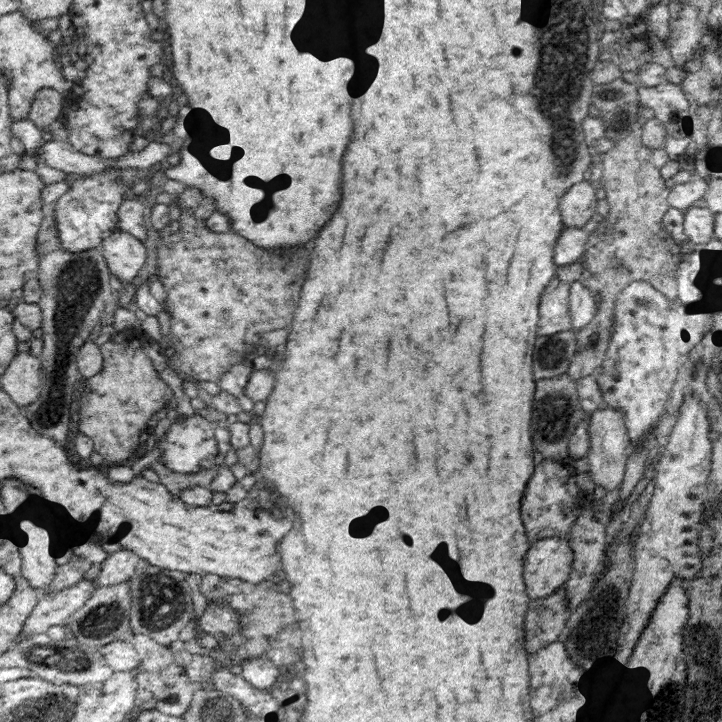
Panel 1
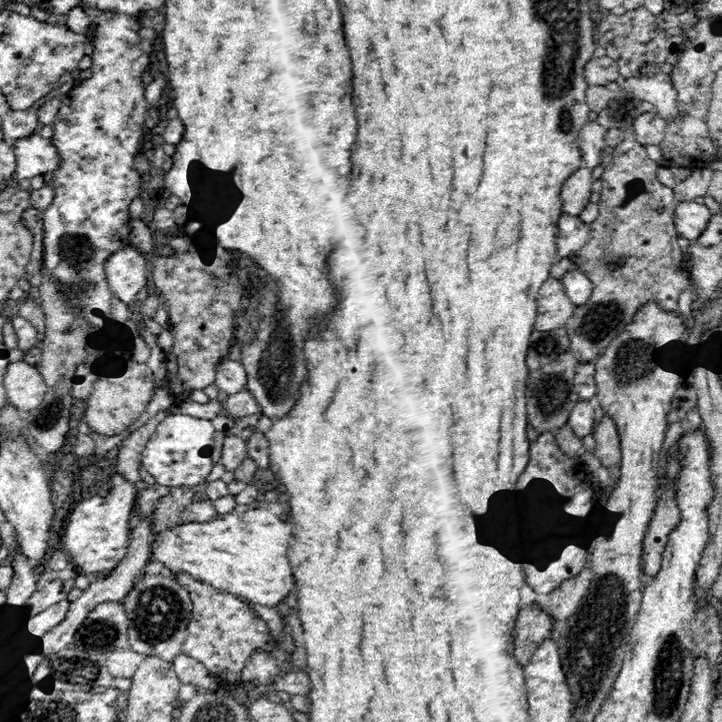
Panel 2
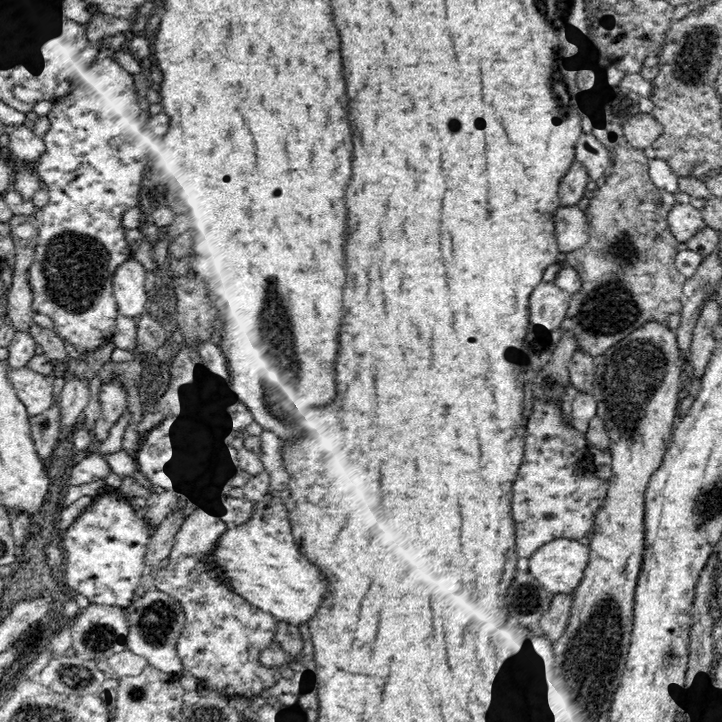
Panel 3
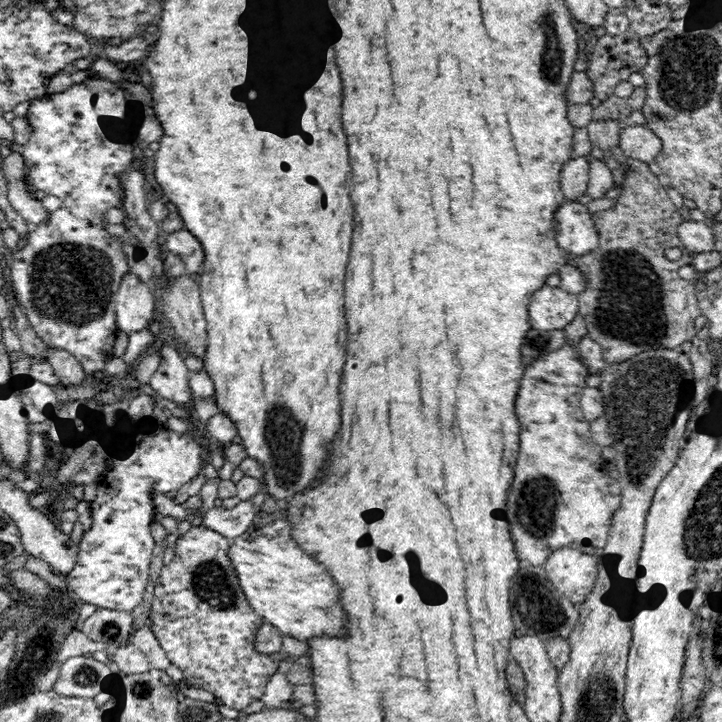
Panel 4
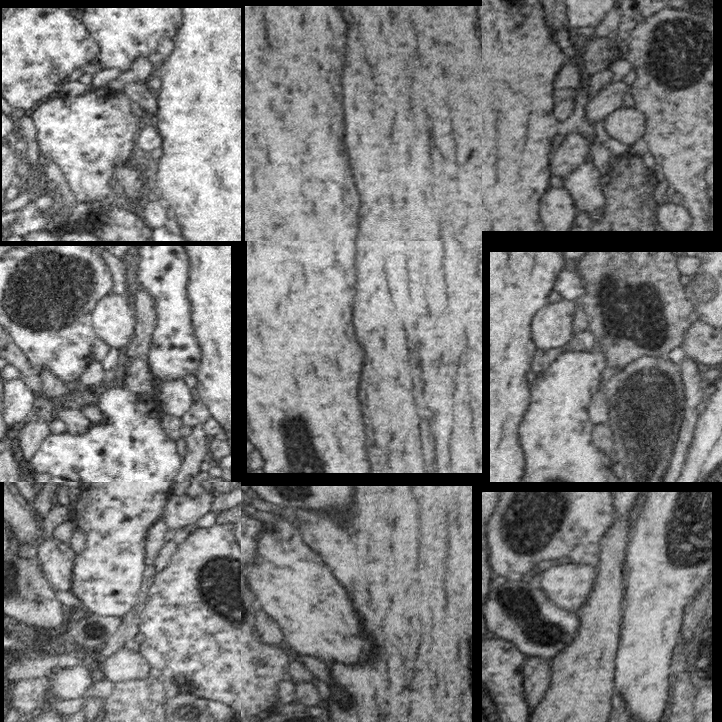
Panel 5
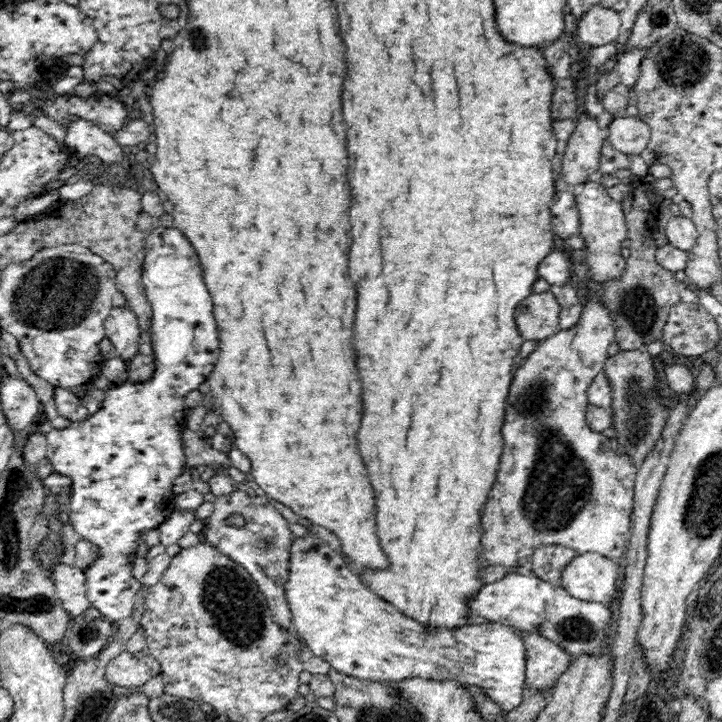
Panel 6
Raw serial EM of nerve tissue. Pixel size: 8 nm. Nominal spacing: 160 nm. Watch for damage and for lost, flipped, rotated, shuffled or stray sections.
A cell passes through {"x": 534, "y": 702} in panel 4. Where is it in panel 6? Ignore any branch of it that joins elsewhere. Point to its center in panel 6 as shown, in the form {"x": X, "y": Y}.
{"x": 338, "y": 617}

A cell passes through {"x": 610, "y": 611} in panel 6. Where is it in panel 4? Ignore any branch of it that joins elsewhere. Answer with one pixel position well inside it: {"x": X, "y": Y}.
{"x": 536, "y": 607}

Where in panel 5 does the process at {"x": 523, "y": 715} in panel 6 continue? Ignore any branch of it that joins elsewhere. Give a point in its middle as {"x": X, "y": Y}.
{"x": 537, "y": 672}

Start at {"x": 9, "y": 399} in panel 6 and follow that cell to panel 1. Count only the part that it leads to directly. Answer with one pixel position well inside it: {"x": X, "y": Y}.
{"x": 23, "y": 379}

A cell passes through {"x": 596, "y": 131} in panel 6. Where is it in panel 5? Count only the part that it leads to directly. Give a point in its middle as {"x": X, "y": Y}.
{"x": 573, "y": 153}

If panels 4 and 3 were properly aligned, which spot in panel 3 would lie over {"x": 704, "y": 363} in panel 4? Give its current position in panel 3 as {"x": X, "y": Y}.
{"x": 686, "y": 350}

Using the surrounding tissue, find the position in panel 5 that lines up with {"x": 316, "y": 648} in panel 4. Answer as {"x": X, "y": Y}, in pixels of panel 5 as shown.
{"x": 312, "y": 650}

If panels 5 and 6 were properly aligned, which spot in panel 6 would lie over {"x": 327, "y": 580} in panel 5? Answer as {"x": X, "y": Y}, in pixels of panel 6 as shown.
{"x": 337, "y": 576}

